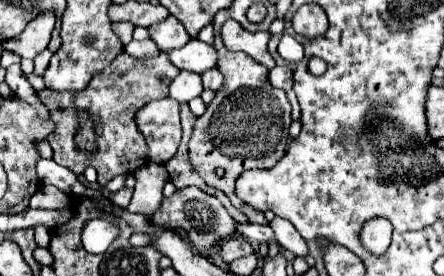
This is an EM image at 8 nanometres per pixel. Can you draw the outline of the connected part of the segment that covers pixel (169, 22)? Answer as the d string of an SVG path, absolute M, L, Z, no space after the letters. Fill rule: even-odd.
M167 16L167 20L163 20L159 24L153 24L147 30L149 30L149 38L157 44L159 50L179 48L179 46L189 42L189 34L185 32L183 24L173 16Z

